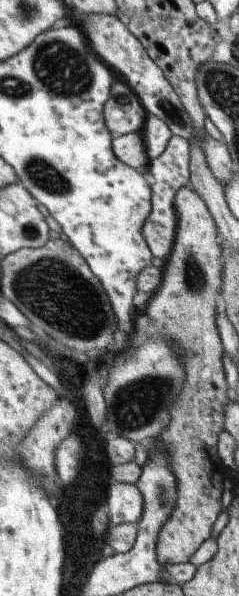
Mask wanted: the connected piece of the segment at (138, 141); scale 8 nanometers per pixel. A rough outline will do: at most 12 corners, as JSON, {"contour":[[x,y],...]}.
{"contour":[[142,133],[114,138],[121,161],[147,173],[150,159]]}

